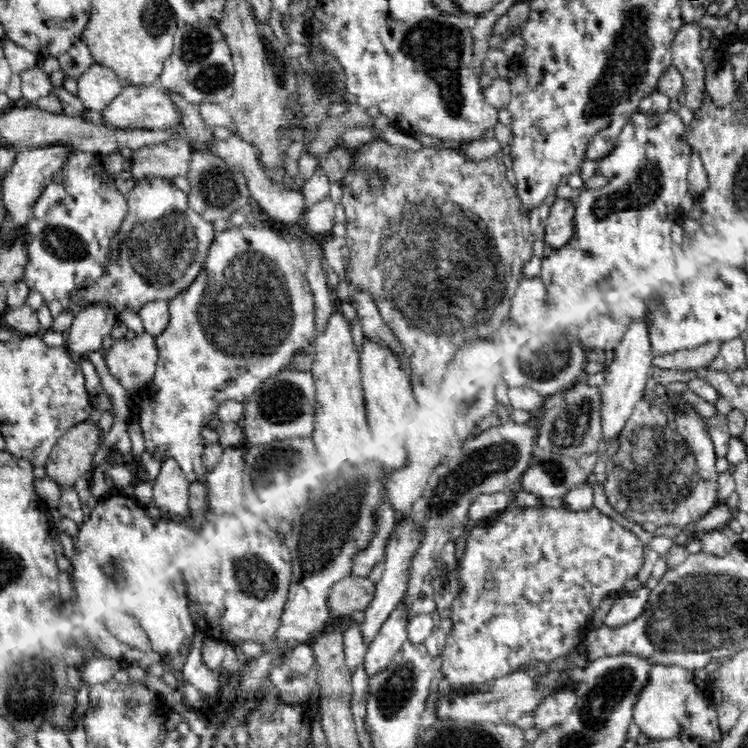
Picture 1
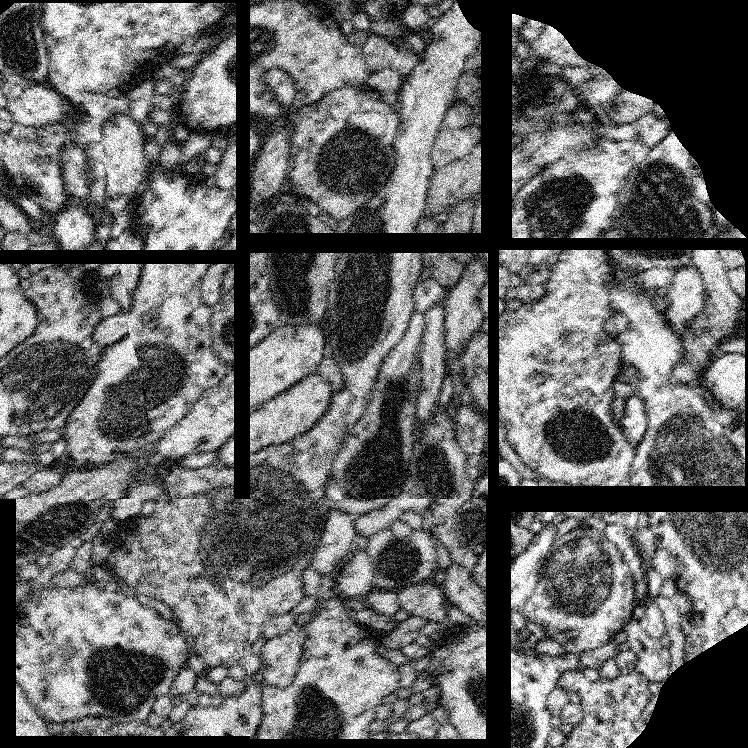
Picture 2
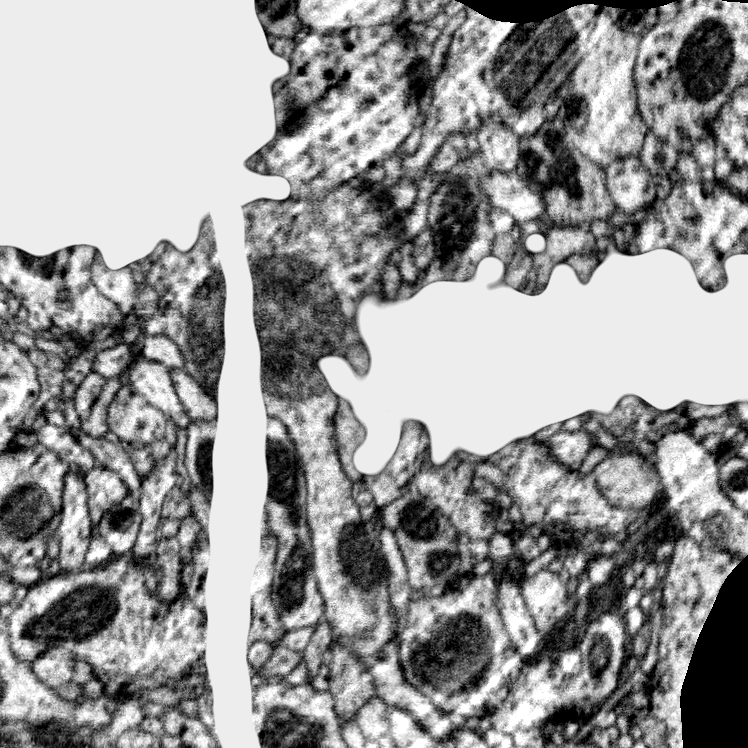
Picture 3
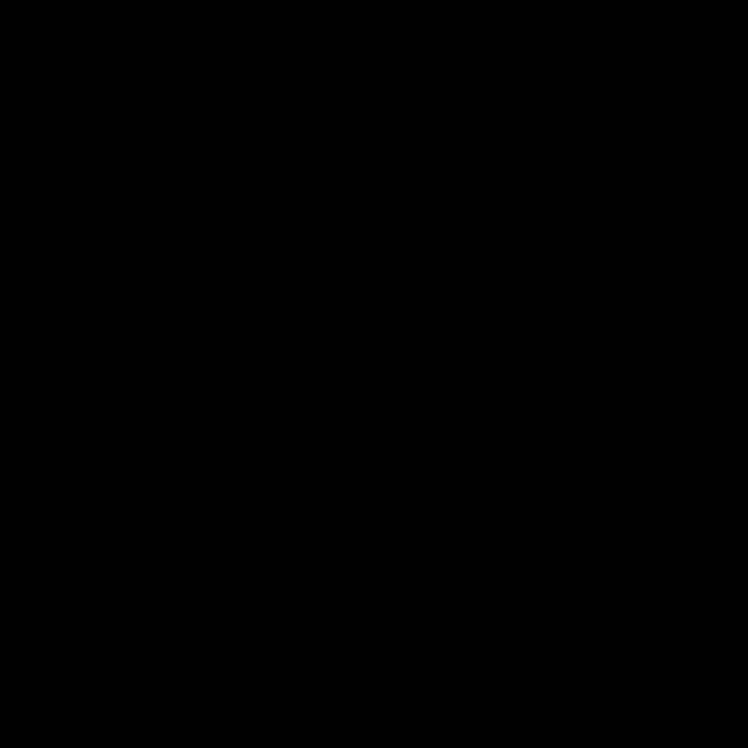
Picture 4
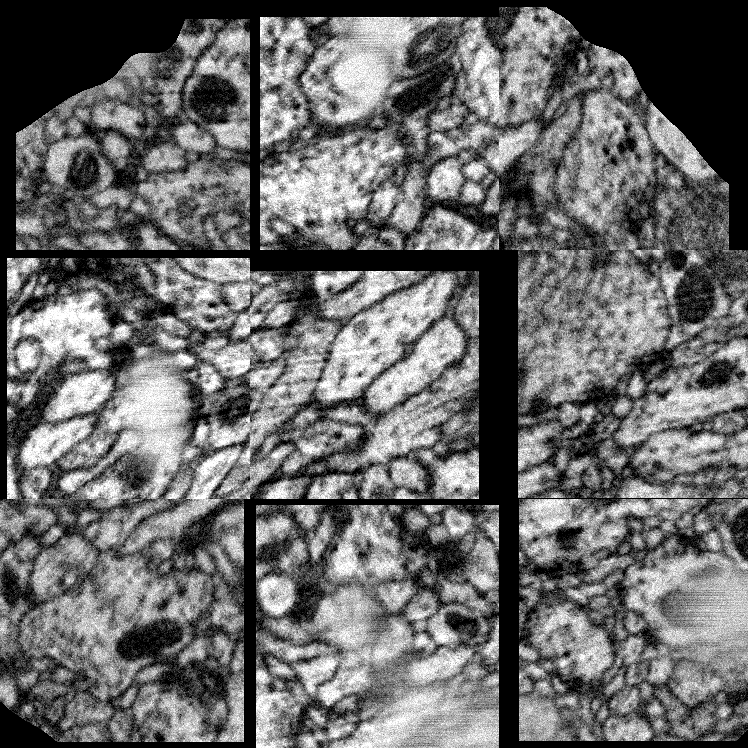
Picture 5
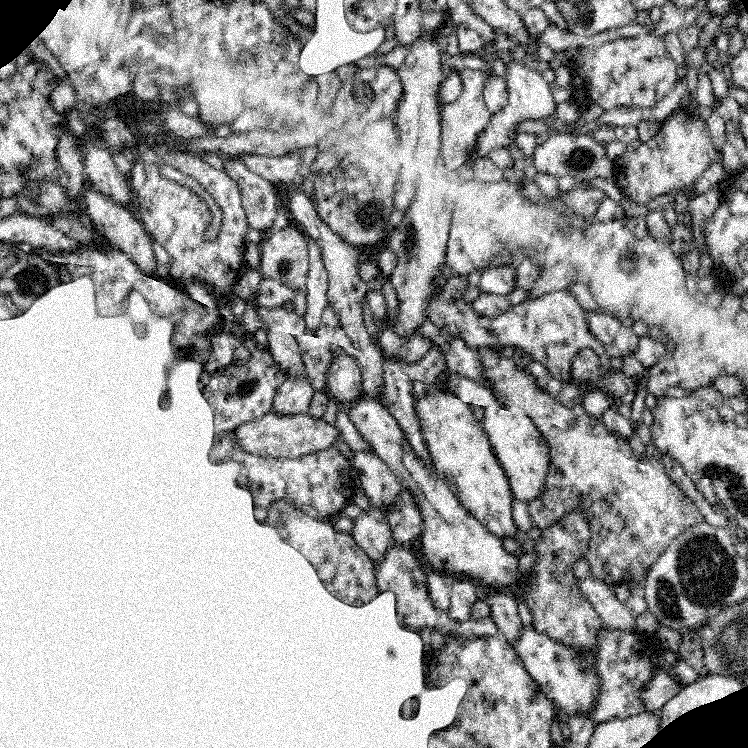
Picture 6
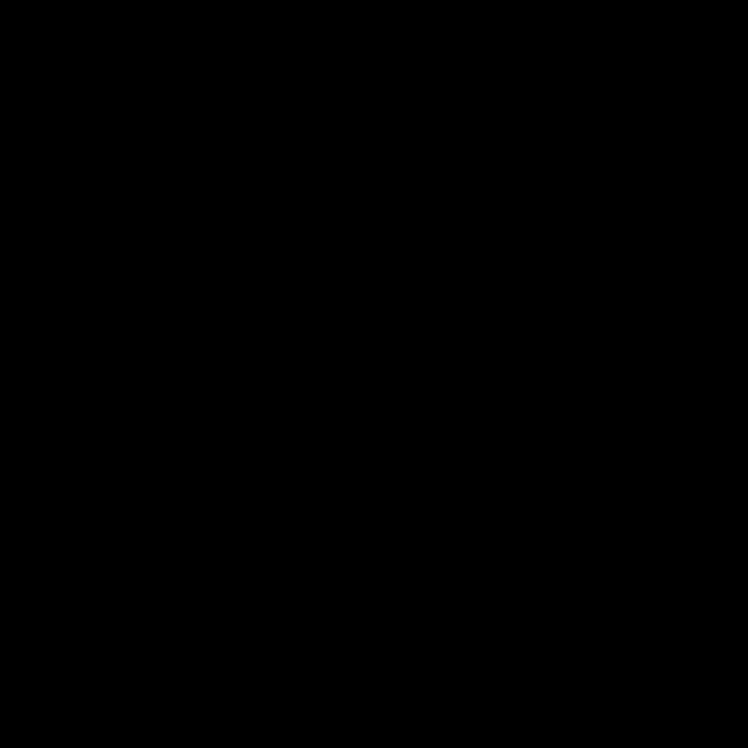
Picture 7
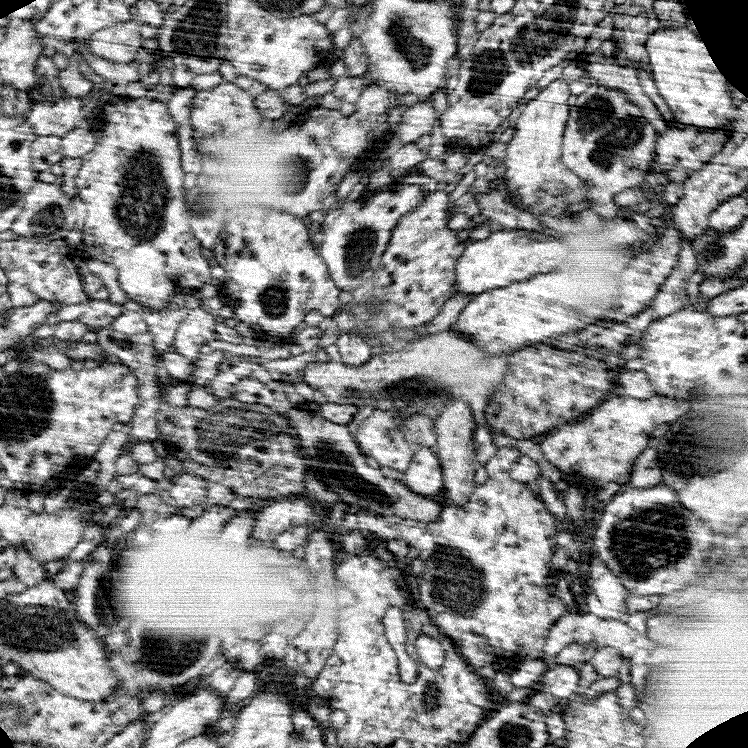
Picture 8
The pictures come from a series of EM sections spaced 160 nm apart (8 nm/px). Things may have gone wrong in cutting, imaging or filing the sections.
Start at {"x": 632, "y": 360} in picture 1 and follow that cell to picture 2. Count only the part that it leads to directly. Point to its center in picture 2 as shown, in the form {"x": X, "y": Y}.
{"x": 519, "y": 580}

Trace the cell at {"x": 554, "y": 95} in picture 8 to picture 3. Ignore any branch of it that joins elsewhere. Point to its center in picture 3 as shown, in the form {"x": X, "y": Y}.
{"x": 272, "y": 279}

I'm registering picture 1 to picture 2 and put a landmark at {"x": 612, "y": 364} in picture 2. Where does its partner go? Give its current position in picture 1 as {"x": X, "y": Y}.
{"x": 555, "y": 633}

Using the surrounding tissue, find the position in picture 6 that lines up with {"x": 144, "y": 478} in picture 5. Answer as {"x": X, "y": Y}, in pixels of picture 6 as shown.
{"x": 230, "y": 192}

